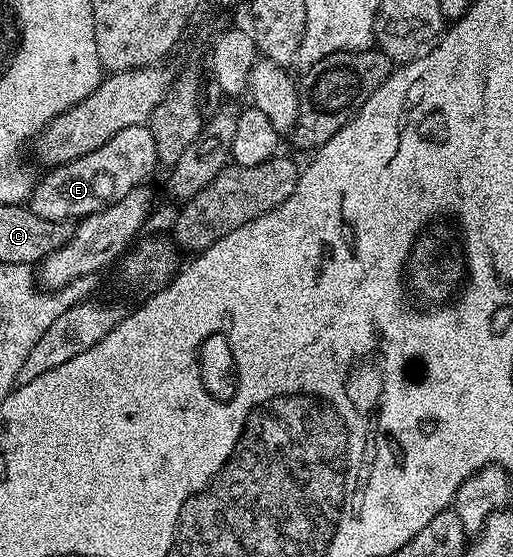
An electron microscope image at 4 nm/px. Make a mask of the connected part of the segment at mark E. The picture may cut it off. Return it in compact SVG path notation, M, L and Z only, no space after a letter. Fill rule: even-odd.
M144 124L133 125L112 136L104 147L88 156L49 169L47 175L35 183L28 205L44 220L81 220L119 202L135 187L145 185L158 165L155 138L150 128Z

